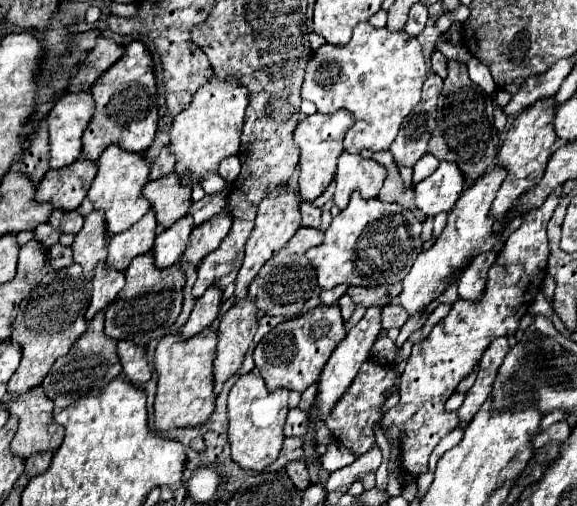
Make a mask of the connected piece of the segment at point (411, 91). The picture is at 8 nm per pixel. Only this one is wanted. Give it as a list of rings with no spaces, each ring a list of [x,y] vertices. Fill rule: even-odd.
[[[359,23],[347,45],[323,45],[313,53],[303,83],[303,99],[317,105],[319,113],[335,113],[345,109],[353,113],[355,125],[345,135],[345,151],[361,153],[363,149],[381,151],[389,149],[399,125],[413,111],[421,97],[421,85],[427,79],[427,65],[421,45],[405,31],[389,31],[387,27],[375,29],[373,25]]]

